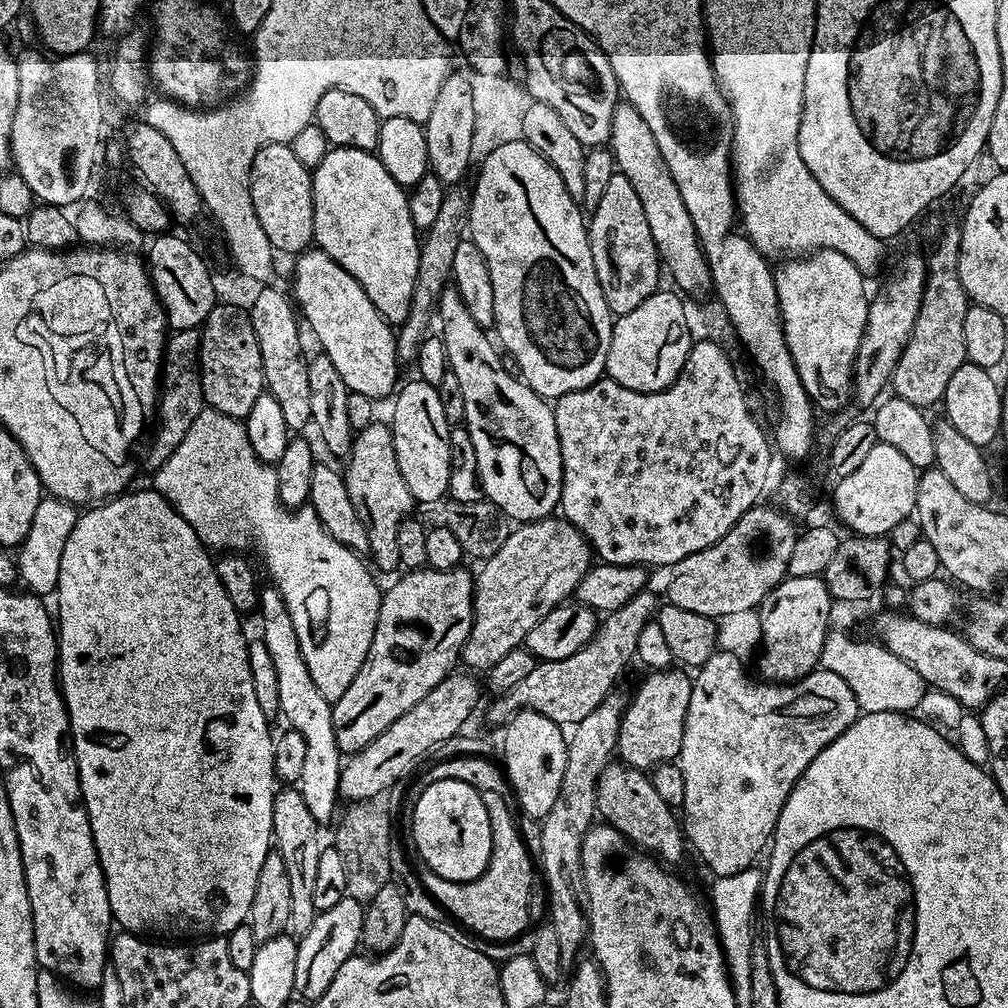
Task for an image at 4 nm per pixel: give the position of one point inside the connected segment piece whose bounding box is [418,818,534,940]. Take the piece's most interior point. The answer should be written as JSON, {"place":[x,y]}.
{"place":[495,905]}

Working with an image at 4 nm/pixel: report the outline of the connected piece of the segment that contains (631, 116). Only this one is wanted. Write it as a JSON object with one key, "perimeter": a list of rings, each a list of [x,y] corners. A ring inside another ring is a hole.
{"perimeter":[[[627,102],[616,105],[610,122],[607,147],[612,149],[617,173],[630,181],[630,186],[634,186],[634,194],[638,194],[638,202],[642,202],[642,214],[646,214],[650,234],[660,252],[667,275],[669,272],[676,279],[675,287],[707,289],[712,282],[708,263],[704,251],[700,249],[694,222],[690,222],[690,213],[686,211],[686,202],[682,202],[682,194],[678,194],[678,182],[674,182],[674,174],[670,174],[666,158],[662,158],[662,150],[658,150],[658,141],[650,126],[646,126],[642,114],[638,114],[638,110],[634,110],[634,106]]]}

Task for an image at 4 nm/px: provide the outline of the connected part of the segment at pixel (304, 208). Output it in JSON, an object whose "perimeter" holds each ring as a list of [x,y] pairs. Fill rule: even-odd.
{"perimeter":[[[261,144],[248,169],[248,189],[266,238],[277,253],[299,254],[313,243],[312,174],[298,162],[291,144]]]}

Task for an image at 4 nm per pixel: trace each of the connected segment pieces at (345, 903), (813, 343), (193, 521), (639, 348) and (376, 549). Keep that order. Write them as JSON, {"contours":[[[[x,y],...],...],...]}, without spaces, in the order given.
{"contours":[[[[344,896],[342,902],[330,906],[330,910],[319,913],[314,918],[310,930],[299,937],[296,949],[298,962],[294,962],[295,995],[299,999],[314,1002],[326,994],[326,986],[334,982],[334,974],[338,974],[338,966],[346,962],[361,947],[362,926],[364,925],[365,905],[354,898]]],[[[829,248],[813,251],[803,258],[788,258],[781,264],[784,265],[775,269],[774,277],[780,320],[784,324],[784,337],[790,358],[794,358],[798,378],[802,378],[802,386],[806,386],[806,394],[812,399],[813,405],[817,409],[825,408],[828,412],[836,412],[850,400],[850,369],[856,361],[868,317],[870,296],[869,293],[864,293],[866,277],[857,261]]],[[[211,410],[200,412],[198,418],[194,418],[194,426],[190,426],[190,430],[186,430],[186,436],[182,438],[182,442],[178,442],[174,454],[170,454],[170,458],[166,458],[166,462],[162,462],[162,466],[155,469],[154,476],[156,476],[155,491],[167,498],[175,512],[182,514],[182,518],[186,518],[186,522],[190,522],[194,534],[198,534],[198,538],[209,549],[244,550],[247,544],[253,544],[260,551],[260,556],[264,559],[269,574],[272,575],[271,583],[282,594],[282,598],[286,602],[286,610],[290,610],[290,618],[294,621],[294,631],[298,633],[298,646],[302,646],[302,654],[306,658],[306,667],[310,669],[310,678],[314,678],[314,686],[318,686],[318,690],[322,690],[322,694],[327,700],[334,702],[338,698],[342,698],[342,694],[346,694],[346,686],[350,686],[350,682],[354,682],[354,674],[358,674],[358,670],[362,670],[362,662],[366,662],[366,654],[370,650],[370,642],[374,638],[374,626],[378,622],[382,588],[376,585],[375,578],[368,573],[369,565],[367,563],[364,565],[360,561],[363,559],[357,553],[342,546],[342,542],[335,540],[324,529],[318,514],[311,506],[290,509],[285,504],[281,504],[278,498],[275,467],[262,462],[258,458],[258,454],[254,454],[254,446],[250,446],[250,438],[246,434],[243,423],[232,416]]],[[[657,290],[637,306],[630,310],[630,314],[615,317],[612,325],[612,337],[610,338],[610,350],[608,351],[607,375],[635,392],[661,392],[676,381],[676,377],[684,371],[688,363],[688,352],[692,349],[694,335],[686,326],[686,317],[683,314],[684,300],[676,297],[675,291],[664,292]]],[[[373,422],[359,429],[353,435],[346,463],[348,465],[342,468],[346,494],[350,494],[350,502],[362,526],[366,526],[367,555],[372,556],[371,563],[376,563],[382,571],[397,571],[400,568],[398,526],[409,519],[411,512],[408,511],[414,507],[414,501],[410,486],[406,486],[406,478],[402,478],[402,470],[398,470],[398,454],[394,454],[391,427],[387,423]]]]}

